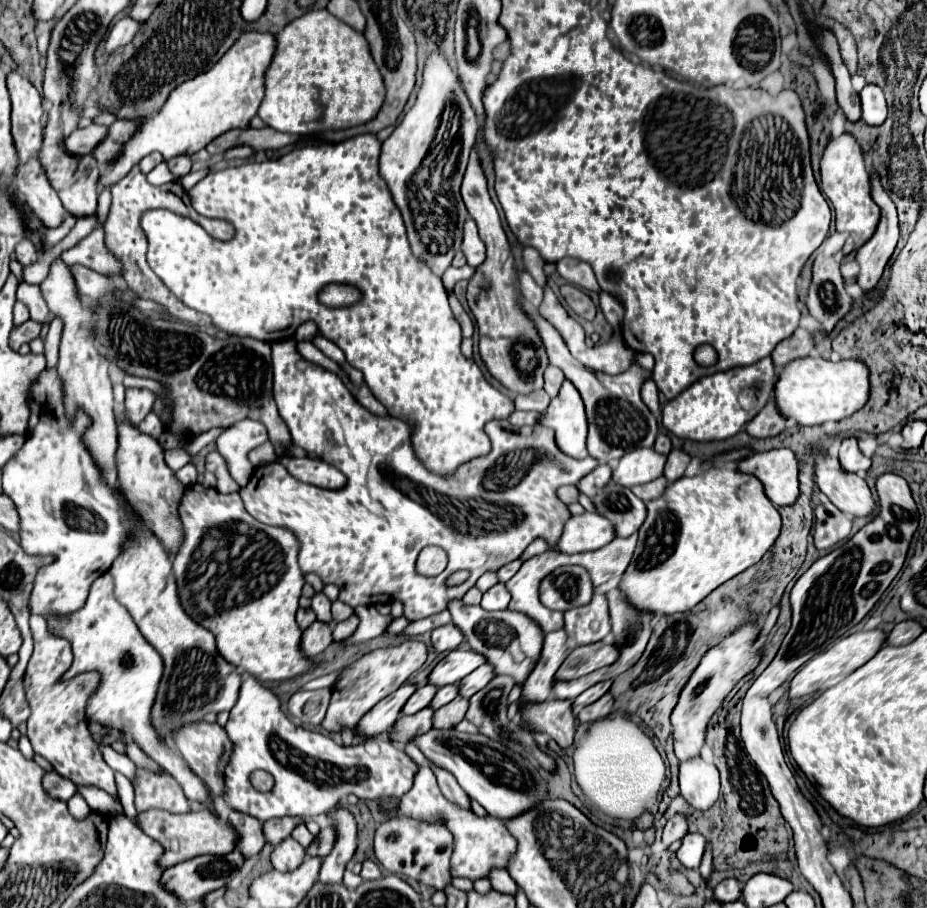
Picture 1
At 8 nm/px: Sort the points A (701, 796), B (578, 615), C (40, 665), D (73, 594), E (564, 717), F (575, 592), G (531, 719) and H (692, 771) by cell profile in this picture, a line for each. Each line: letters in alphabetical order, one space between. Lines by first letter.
A H
B
C
D
E G
F

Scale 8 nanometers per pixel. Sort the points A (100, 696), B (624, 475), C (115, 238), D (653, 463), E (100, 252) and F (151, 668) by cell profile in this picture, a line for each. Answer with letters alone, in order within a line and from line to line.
A F
B D
C
E

